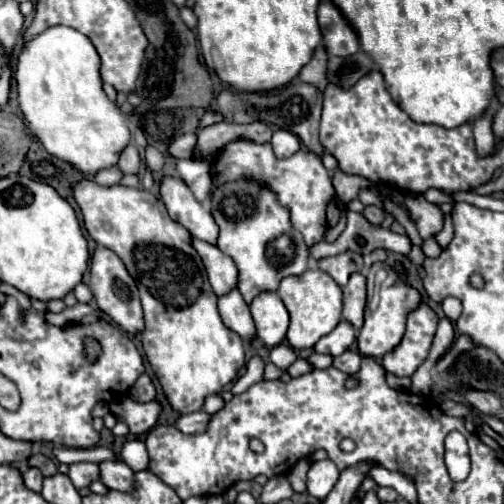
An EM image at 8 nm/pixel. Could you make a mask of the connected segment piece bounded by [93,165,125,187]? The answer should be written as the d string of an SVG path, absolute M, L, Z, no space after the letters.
M113 165L113 167L107 167L107 169L101 169L99 173L95 173L95 181L99 183L99 185L105 185L105 187L109 187L109 185L115 185L115 183L119 183L119 179L123 177L125 173L119 173L119 167L117 165Z

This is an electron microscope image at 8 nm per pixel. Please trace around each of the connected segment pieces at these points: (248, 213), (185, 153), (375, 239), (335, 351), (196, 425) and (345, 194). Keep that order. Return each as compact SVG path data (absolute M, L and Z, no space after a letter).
M251 179L229 181L211 191L211 215L219 225L217 247L237 265L237 289L249 305L261 291L277 291L281 279L307 271L309 245L291 225L289 209L279 205L275 191Z
M189 133L189 135L181 135L179 139L175 139L171 143L169 151L175 159L193 159L195 147L197 147L197 135Z
M347 213L347 227L339 235L335 243L317 243L311 247L313 259L323 259L329 255L337 255L343 251L355 251L355 253L371 253L375 249L387 249L399 255L411 253L411 239L407 235L393 233L391 229L383 229L379 225L371 225L361 213Z
M341 321L331 333L327 333L325 337L321 337L315 345L317 353L325 353L325 355L341 355L343 351L347 351L355 341L355 327L347 321Z
M205 411L189 413L177 419L177 429L183 433L203 433L207 429L207 421L211 421L211 415Z
M335 169L333 175L331 175L331 179L333 179L335 193L337 193L337 197L339 197L343 203L349 203L351 199L357 197L357 193L359 193L361 189L373 185L371 181L367 181L367 179L363 179L363 177L347 175L347 173L343 173L341 169Z

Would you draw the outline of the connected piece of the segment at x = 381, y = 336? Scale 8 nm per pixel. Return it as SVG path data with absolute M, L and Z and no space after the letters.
M375 263L371 265L367 273L367 307L365 307L365 323L359 329L357 345L359 353L365 357L381 359L385 353L389 353L395 345L399 345L403 333L405 333L405 319L411 309L415 309L421 303L421 295L409 287L387 263Z

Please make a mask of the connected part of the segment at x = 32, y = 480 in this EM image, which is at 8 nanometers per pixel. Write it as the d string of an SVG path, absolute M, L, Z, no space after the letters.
M31 467L27 473L23 473L23 481L25 481L25 487L29 487L35 493L39 493L43 489L43 475L35 467Z

